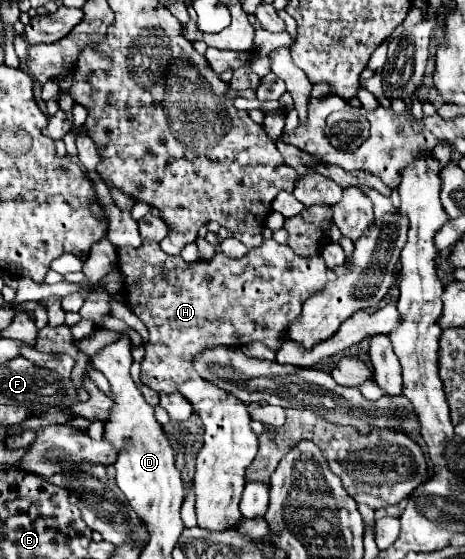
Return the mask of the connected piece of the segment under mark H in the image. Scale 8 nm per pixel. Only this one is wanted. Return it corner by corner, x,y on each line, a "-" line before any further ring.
143,237
141,247
119,249
119,269
125,277
125,291
127,293
127,307
147,325
149,341
145,345
145,357
141,361
141,383
151,387
157,393
163,391
179,391
185,395
195,411
199,413
205,425
205,443
197,457
197,471
195,471
195,513
197,525
207,531
227,531
233,529
241,521
239,513
239,499
245,487
245,469
253,463
257,455
257,435
251,431
249,423
251,417
247,407
233,397
231,393
209,385
209,381
197,377
193,369
193,357
201,353
201,349
209,345
229,345
241,347
245,343
261,341
269,349
277,351
281,347
281,333
289,327
289,321
297,319
301,313
301,301
315,293
327,281
327,269
321,255
301,257
295,255
289,245
281,245
275,239
263,241
261,247
251,249
241,259
229,259
223,253
217,253
211,261
195,261
185,263
179,255
167,255
161,251
155,239

